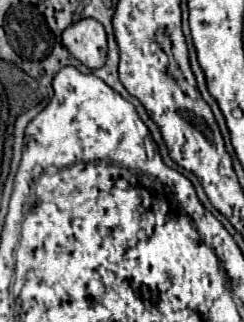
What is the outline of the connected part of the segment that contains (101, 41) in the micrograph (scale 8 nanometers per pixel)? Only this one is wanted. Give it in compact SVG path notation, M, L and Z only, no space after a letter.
M83 18L63 32L63 44L67 50L81 60L87 68L95 70L105 64L107 58L107 34L101 22Z

